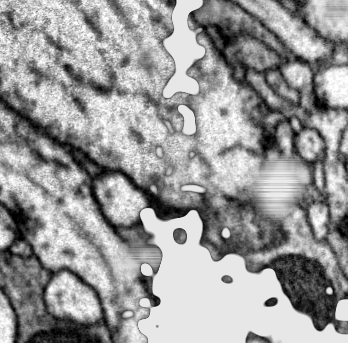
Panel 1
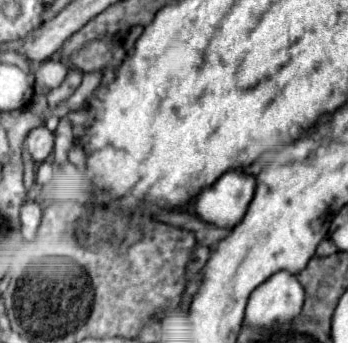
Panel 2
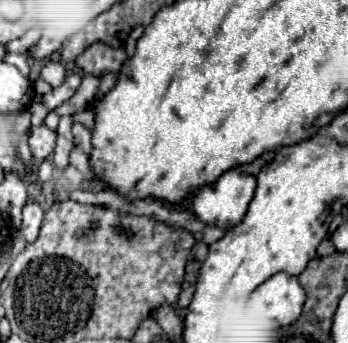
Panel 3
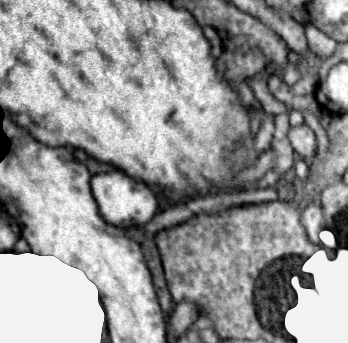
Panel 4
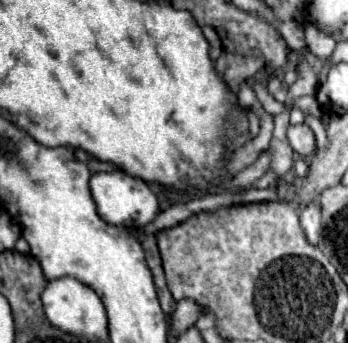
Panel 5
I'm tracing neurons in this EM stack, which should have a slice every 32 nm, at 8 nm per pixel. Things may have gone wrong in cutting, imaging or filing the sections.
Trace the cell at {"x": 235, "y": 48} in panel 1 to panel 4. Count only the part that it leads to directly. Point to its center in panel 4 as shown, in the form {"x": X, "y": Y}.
{"x": 238, "y": 66}

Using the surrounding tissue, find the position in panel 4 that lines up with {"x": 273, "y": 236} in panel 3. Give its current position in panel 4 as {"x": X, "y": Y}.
{"x": 74, "y": 236}

